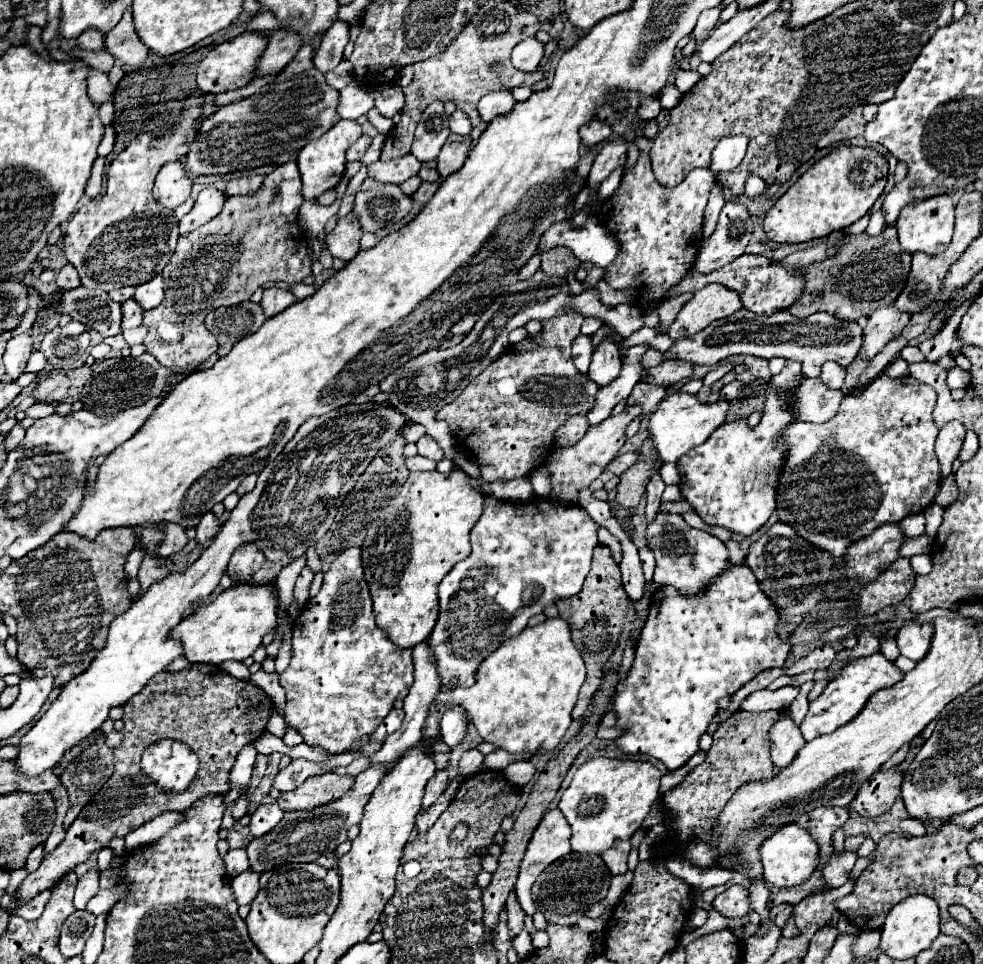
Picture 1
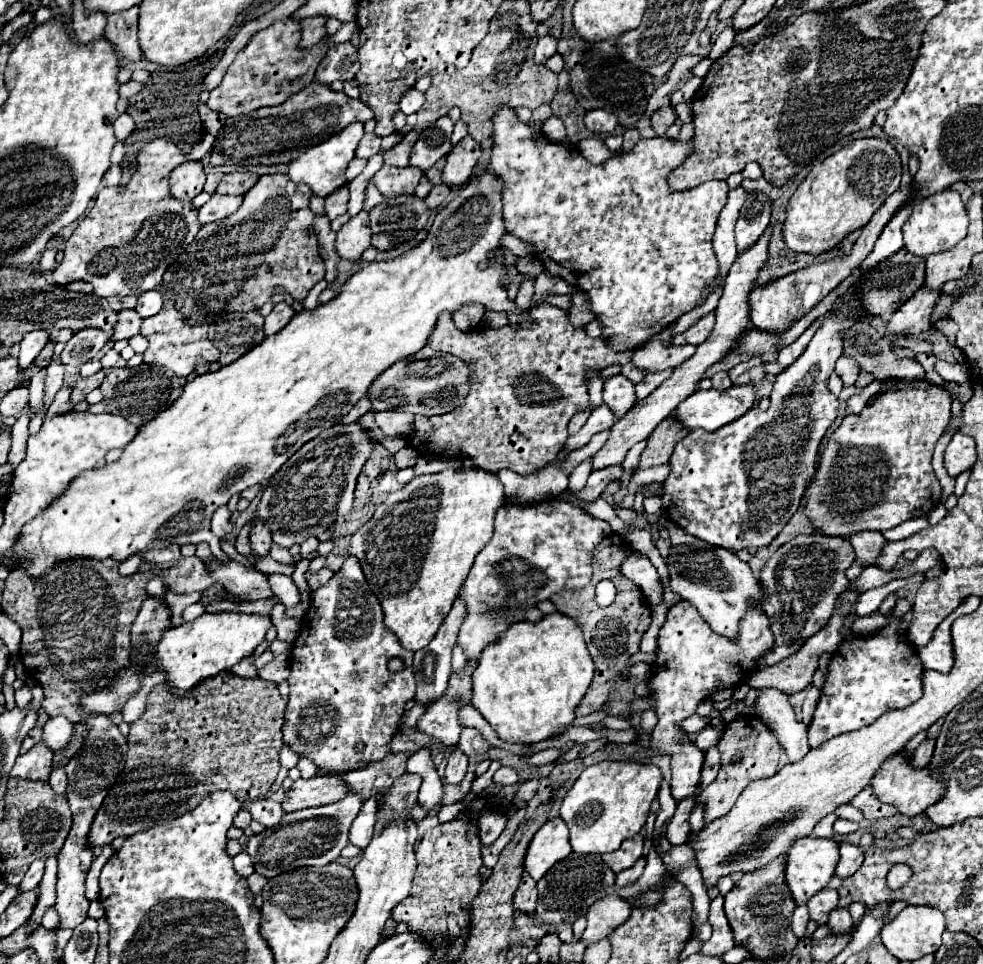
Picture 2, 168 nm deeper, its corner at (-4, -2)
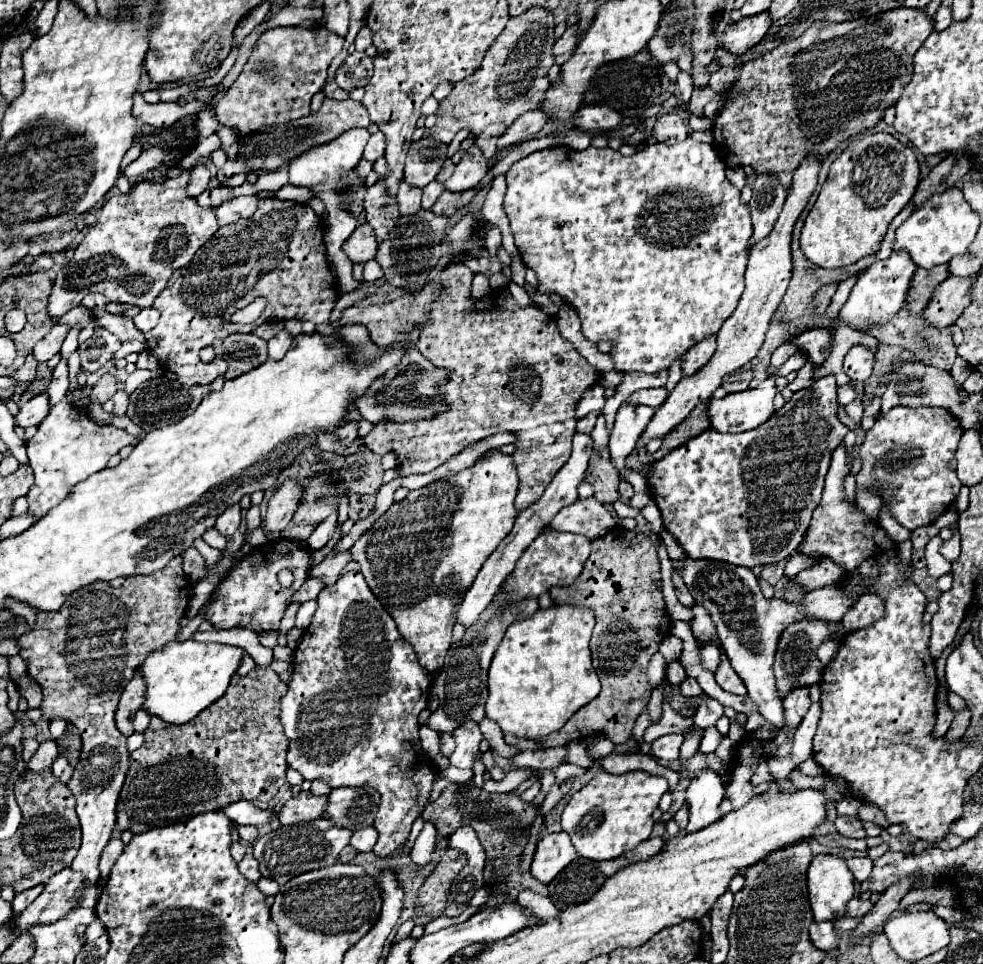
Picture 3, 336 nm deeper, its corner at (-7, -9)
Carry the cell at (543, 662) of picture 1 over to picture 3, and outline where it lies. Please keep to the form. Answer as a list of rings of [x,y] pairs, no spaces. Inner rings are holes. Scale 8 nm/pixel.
[[[553,605],[545,611],[537,609],[535,617],[515,621],[507,629],[489,667],[489,699],[485,703],[485,715],[493,719],[505,735],[511,733],[517,739],[547,737],[549,733],[561,729],[577,709],[599,695],[599,677],[591,665],[589,653],[589,637],[595,625],[593,621],[593,613],[585,607]]]

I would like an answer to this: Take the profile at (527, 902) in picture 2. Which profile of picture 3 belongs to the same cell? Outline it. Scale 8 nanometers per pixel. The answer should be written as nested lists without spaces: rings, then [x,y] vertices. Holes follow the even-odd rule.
[[[453,783],[443,789],[437,801],[425,807],[423,819],[433,821],[441,835],[451,835],[459,825],[471,825],[477,831],[477,837],[487,853],[487,885],[495,885],[497,879],[507,877],[509,899],[515,901],[523,889],[547,895],[547,887],[533,879],[529,873],[537,835],[543,823],[533,803],[523,803],[515,793],[487,793],[483,789],[477,789],[473,783]]]

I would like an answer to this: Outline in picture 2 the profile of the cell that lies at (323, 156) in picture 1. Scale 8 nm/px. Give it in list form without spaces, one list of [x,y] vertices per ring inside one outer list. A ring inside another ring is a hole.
[[[354,122],[352,126],[346,126],[340,134],[336,134],[336,138],[330,138],[328,142],[322,142],[320,146],[314,146],[312,150],[308,150],[308,154],[300,154],[300,158],[292,160],[288,164],[290,166],[288,178],[292,182],[308,184],[312,188],[312,192],[322,196],[322,198],[330,196],[334,190],[344,186],[344,182],[346,182],[346,176],[344,176],[346,166],[354,158],[354,150],[356,150],[362,136],[364,136],[362,122]]]

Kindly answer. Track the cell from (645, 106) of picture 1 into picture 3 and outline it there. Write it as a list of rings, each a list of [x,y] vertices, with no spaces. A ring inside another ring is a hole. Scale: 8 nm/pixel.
[[[677,113],[661,115],[653,127],[653,137],[665,145],[675,145],[679,141],[685,141],[687,139],[687,127],[685,127],[683,117]]]

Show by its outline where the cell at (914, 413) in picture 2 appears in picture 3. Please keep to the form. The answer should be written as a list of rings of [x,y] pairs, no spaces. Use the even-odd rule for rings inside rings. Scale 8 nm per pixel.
[[[893,407],[877,417],[857,449],[861,459],[861,469],[855,475],[857,489],[877,487],[891,517],[909,531],[933,523],[961,489],[955,471],[947,467],[961,433],[959,419],[943,407]]]

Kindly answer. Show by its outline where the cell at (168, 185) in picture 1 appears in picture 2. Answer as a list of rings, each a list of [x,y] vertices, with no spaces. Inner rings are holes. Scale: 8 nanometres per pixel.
[[[184,162],[174,168],[170,176],[170,192],[178,200],[190,202],[196,198],[206,182],[206,172],[202,162]]]

